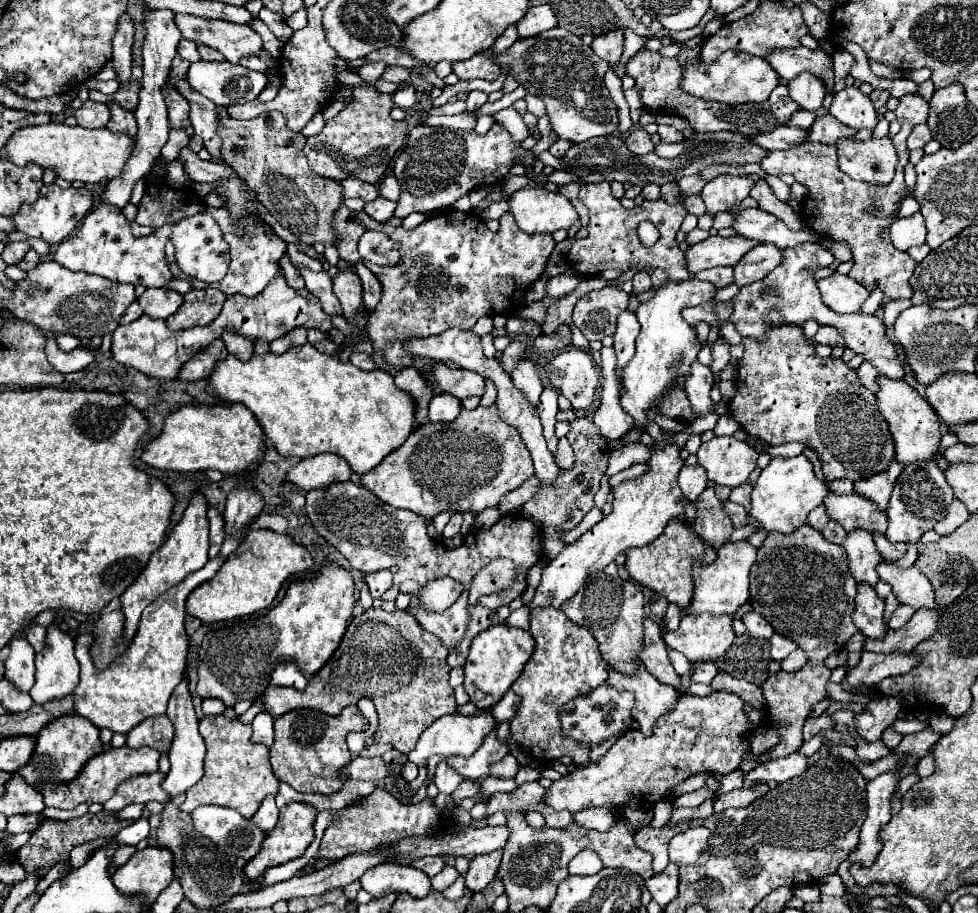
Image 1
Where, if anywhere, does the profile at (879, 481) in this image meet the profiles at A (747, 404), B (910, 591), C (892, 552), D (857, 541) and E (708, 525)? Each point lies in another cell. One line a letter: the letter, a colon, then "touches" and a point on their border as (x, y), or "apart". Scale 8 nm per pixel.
A: touches (875, 474)
B: apart
C: apart
D: apart
E: apart

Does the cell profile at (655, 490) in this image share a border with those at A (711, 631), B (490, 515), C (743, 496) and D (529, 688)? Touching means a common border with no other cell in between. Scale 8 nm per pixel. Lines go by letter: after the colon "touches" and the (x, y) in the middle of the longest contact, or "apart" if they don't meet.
A: apart
B: apart
C: apart
D: touches (545, 608)

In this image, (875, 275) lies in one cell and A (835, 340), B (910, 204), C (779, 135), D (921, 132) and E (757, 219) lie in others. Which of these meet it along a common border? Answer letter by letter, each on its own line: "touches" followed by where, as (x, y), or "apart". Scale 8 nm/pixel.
A: apart
B: touches (899, 206)
C: touches (786, 148)
D: touches (910, 133)
E: touches (813, 231)

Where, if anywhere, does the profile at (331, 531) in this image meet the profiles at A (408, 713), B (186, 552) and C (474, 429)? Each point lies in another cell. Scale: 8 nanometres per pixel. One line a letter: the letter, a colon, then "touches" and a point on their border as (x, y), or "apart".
A: touches (426, 629)
B: apart
C: touches (393, 506)

